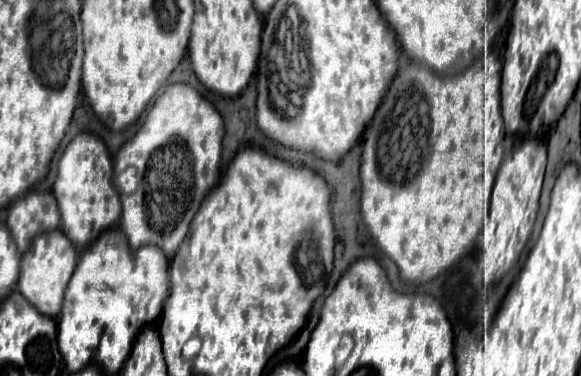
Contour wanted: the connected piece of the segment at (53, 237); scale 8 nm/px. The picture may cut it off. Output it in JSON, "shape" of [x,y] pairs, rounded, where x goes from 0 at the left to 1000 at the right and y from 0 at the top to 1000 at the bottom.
{"shape":[[[90,612],[90,622],[69,622],[69,633],[55,644],[55,665],[38,681],[31,777],[41,782],[41,793],[48,793],[48,803],[55,803],[55,814],[62,814],[69,835],[96,846],[110,803],[110,771],[131,713],[131,681],[134,670],[117,654],[117,633],[110,633],[103,612]]]}

